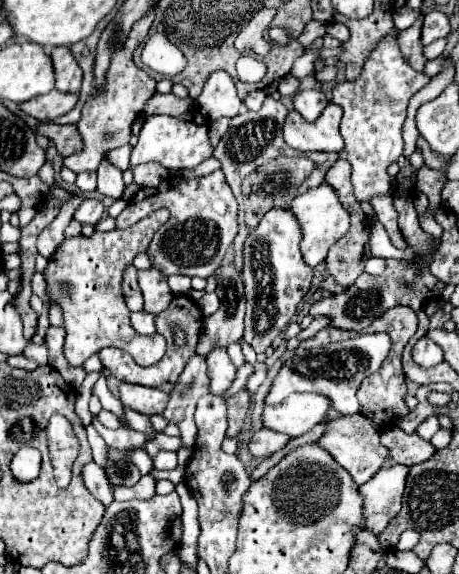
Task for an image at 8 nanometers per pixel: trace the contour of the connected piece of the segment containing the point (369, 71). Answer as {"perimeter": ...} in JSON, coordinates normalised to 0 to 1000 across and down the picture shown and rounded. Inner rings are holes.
{"perimeter":[[[856,51],[817,78],[773,141],[752,138],[725,152],[725,179],[747,186],[743,235],[752,242],[752,274],[769,287],[773,343],[786,354],[808,354],[817,340],[856,336],[861,312],[843,301],[843,291],[878,267],[874,221],[887,204],[887,179],[939,141],[939,134],[900,124],[882,106],[865,78],[865,57]]]}

